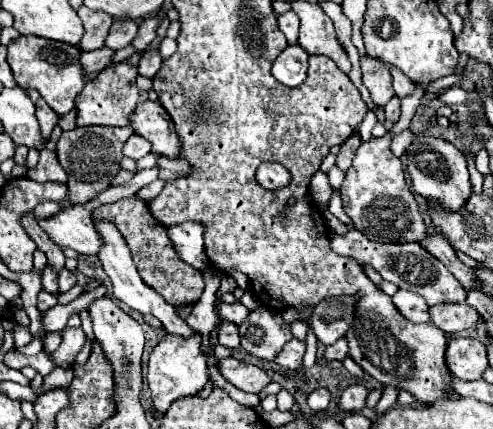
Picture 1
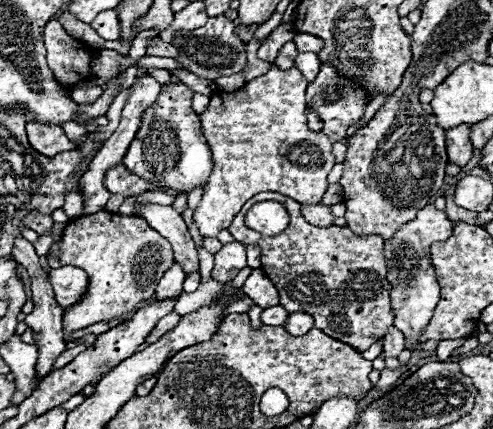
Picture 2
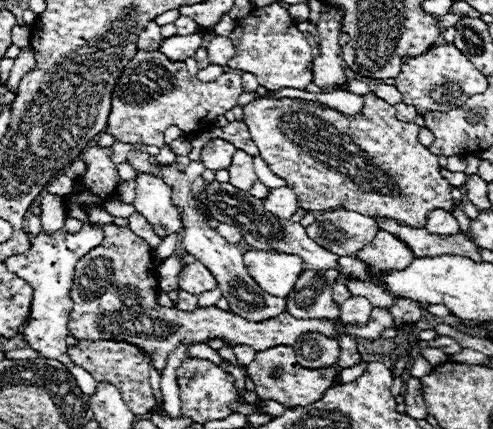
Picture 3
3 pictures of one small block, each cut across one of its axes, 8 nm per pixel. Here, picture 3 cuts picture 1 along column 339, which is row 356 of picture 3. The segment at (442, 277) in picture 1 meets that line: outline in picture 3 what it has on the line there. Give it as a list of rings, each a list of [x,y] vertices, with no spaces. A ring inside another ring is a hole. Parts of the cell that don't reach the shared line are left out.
[[[234,346],[234,354],[236,354],[238,364],[246,366],[246,364],[248,364],[248,362],[254,358],[256,350],[254,350],[254,348],[250,348],[250,346]]]

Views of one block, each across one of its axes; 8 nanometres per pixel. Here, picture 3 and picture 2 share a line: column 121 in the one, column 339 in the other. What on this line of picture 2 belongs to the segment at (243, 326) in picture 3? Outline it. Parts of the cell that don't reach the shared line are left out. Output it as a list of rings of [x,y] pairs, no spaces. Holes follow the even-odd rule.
[[[276,192],[256,194],[250,202],[262,202],[262,200],[278,200],[278,202],[282,202],[282,204],[286,206],[286,210],[290,212],[290,226],[288,226],[280,236],[260,236],[260,234],[256,234],[256,232],[250,232],[250,240],[246,238],[246,242],[258,244],[258,248],[260,248],[260,258],[262,258],[262,262],[260,262],[260,264],[262,264],[262,270],[264,270],[264,274],[274,282],[274,286],[278,288],[278,292],[280,292],[280,304],[282,304],[284,308],[292,310],[292,312],[306,312],[306,314],[314,316],[314,328],[322,330],[324,334],[328,334],[328,336],[332,336],[332,338],[336,338],[336,340],[340,340],[340,342],[344,342],[344,344],[350,344],[352,348],[356,348],[356,350],[360,350],[360,352],[368,350],[374,342],[378,342],[380,338],[384,338],[386,330],[394,324],[394,310],[392,310],[392,304],[390,304],[390,290],[392,290],[392,286],[390,286],[390,282],[386,280],[388,268],[386,268],[386,260],[384,260],[384,252],[382,252],[382,246],[384,246],[384,244],[380,242],[380,238],[376,238],[376,236],[356,238],[348,228],[340,228],[340,226],[328,226],[328,228],[312,226],[312,224],[308,224],[308,222],[302,218],[302,214],[300,214],[300,204],[298,204],[296,200],[292,200],[292,198],[288,198],[288,196],[282,196],[282,194],[276,194]]]

